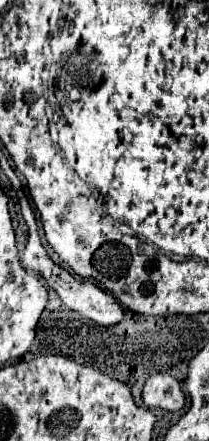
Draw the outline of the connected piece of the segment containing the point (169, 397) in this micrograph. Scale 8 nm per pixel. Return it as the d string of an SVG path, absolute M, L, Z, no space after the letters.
M158 373L158 375L152 375L144 385L142 403L150 409L160 407L166 411L180 411L186 403L186 397L180 383L172 375Z

